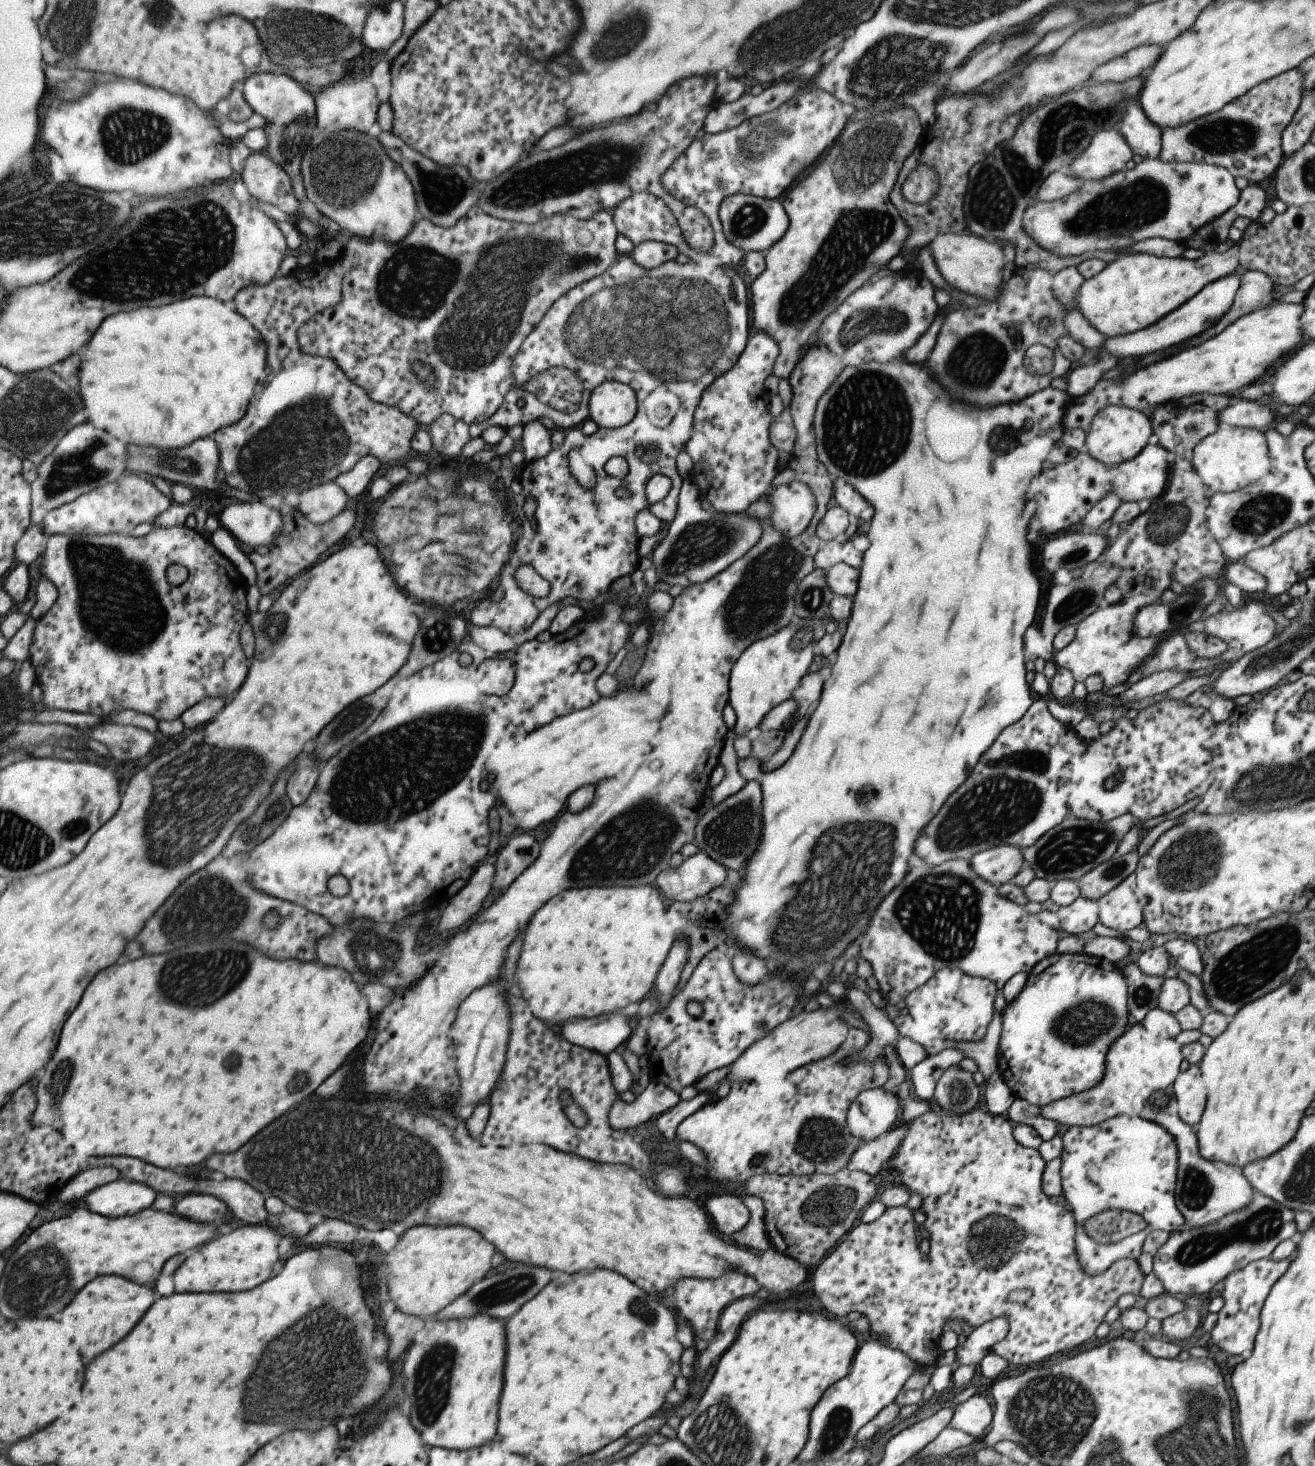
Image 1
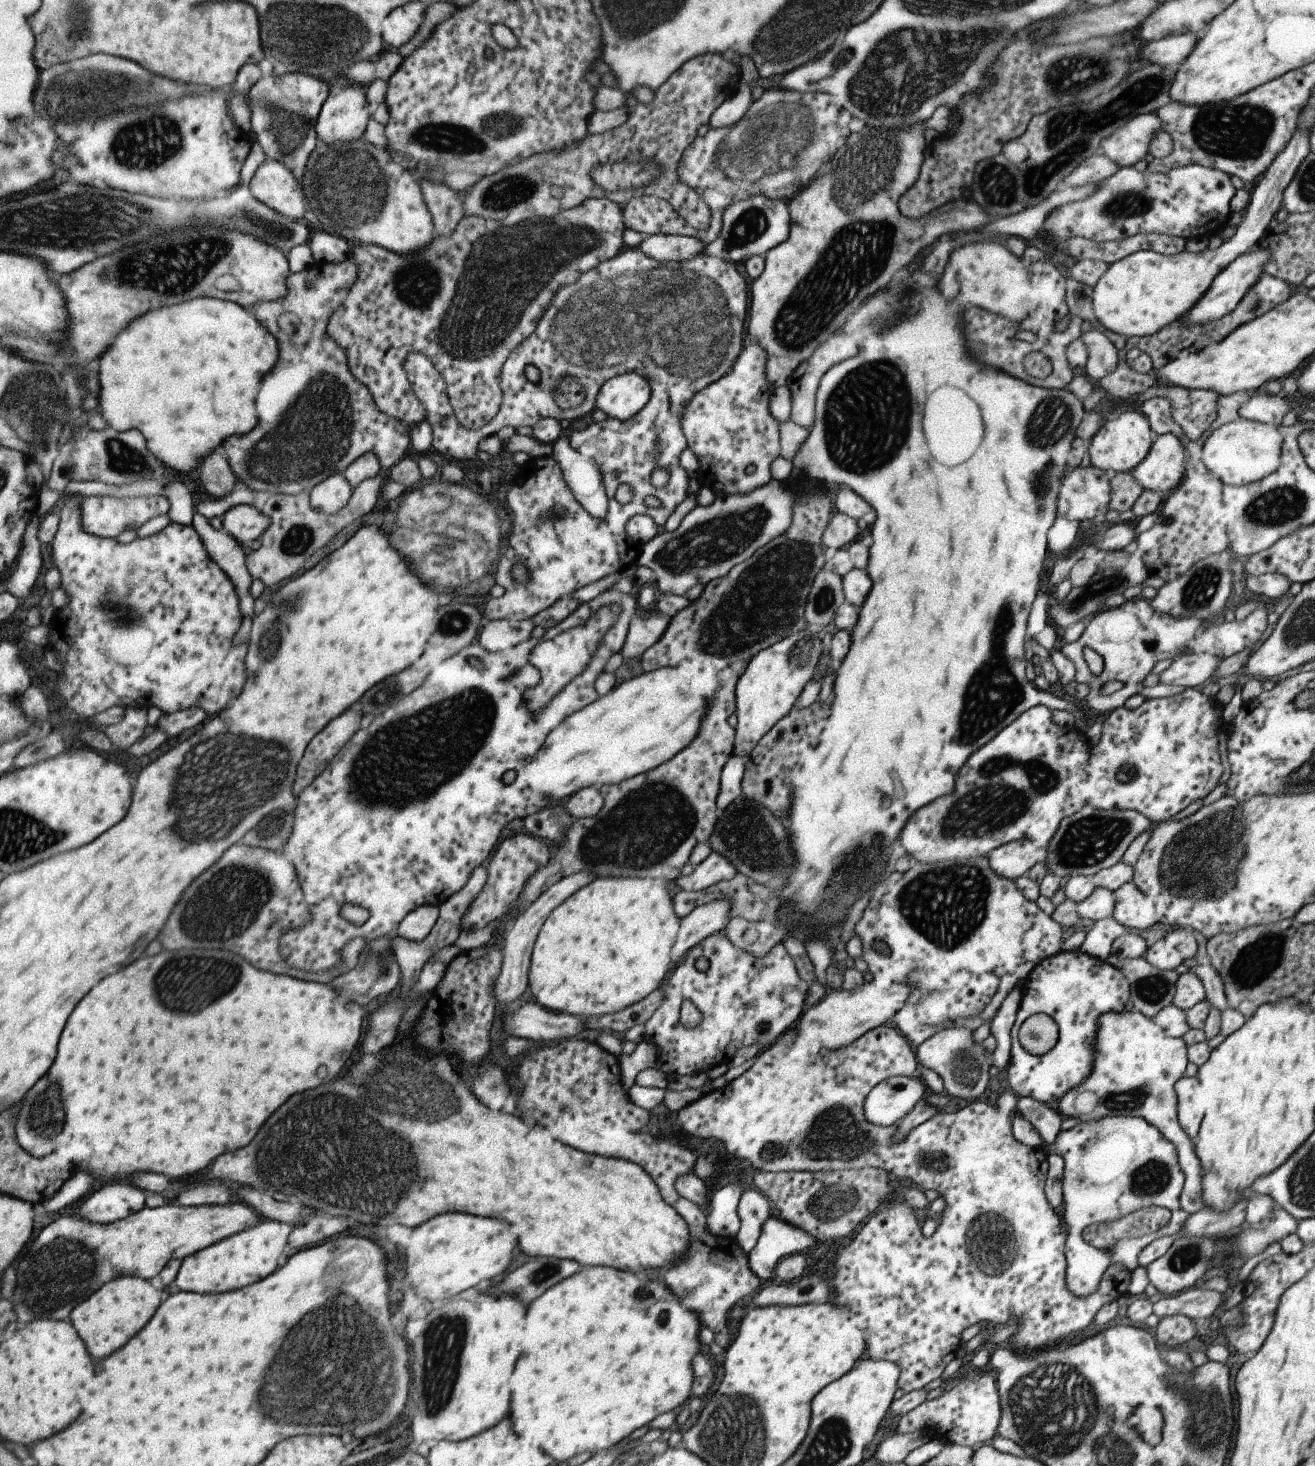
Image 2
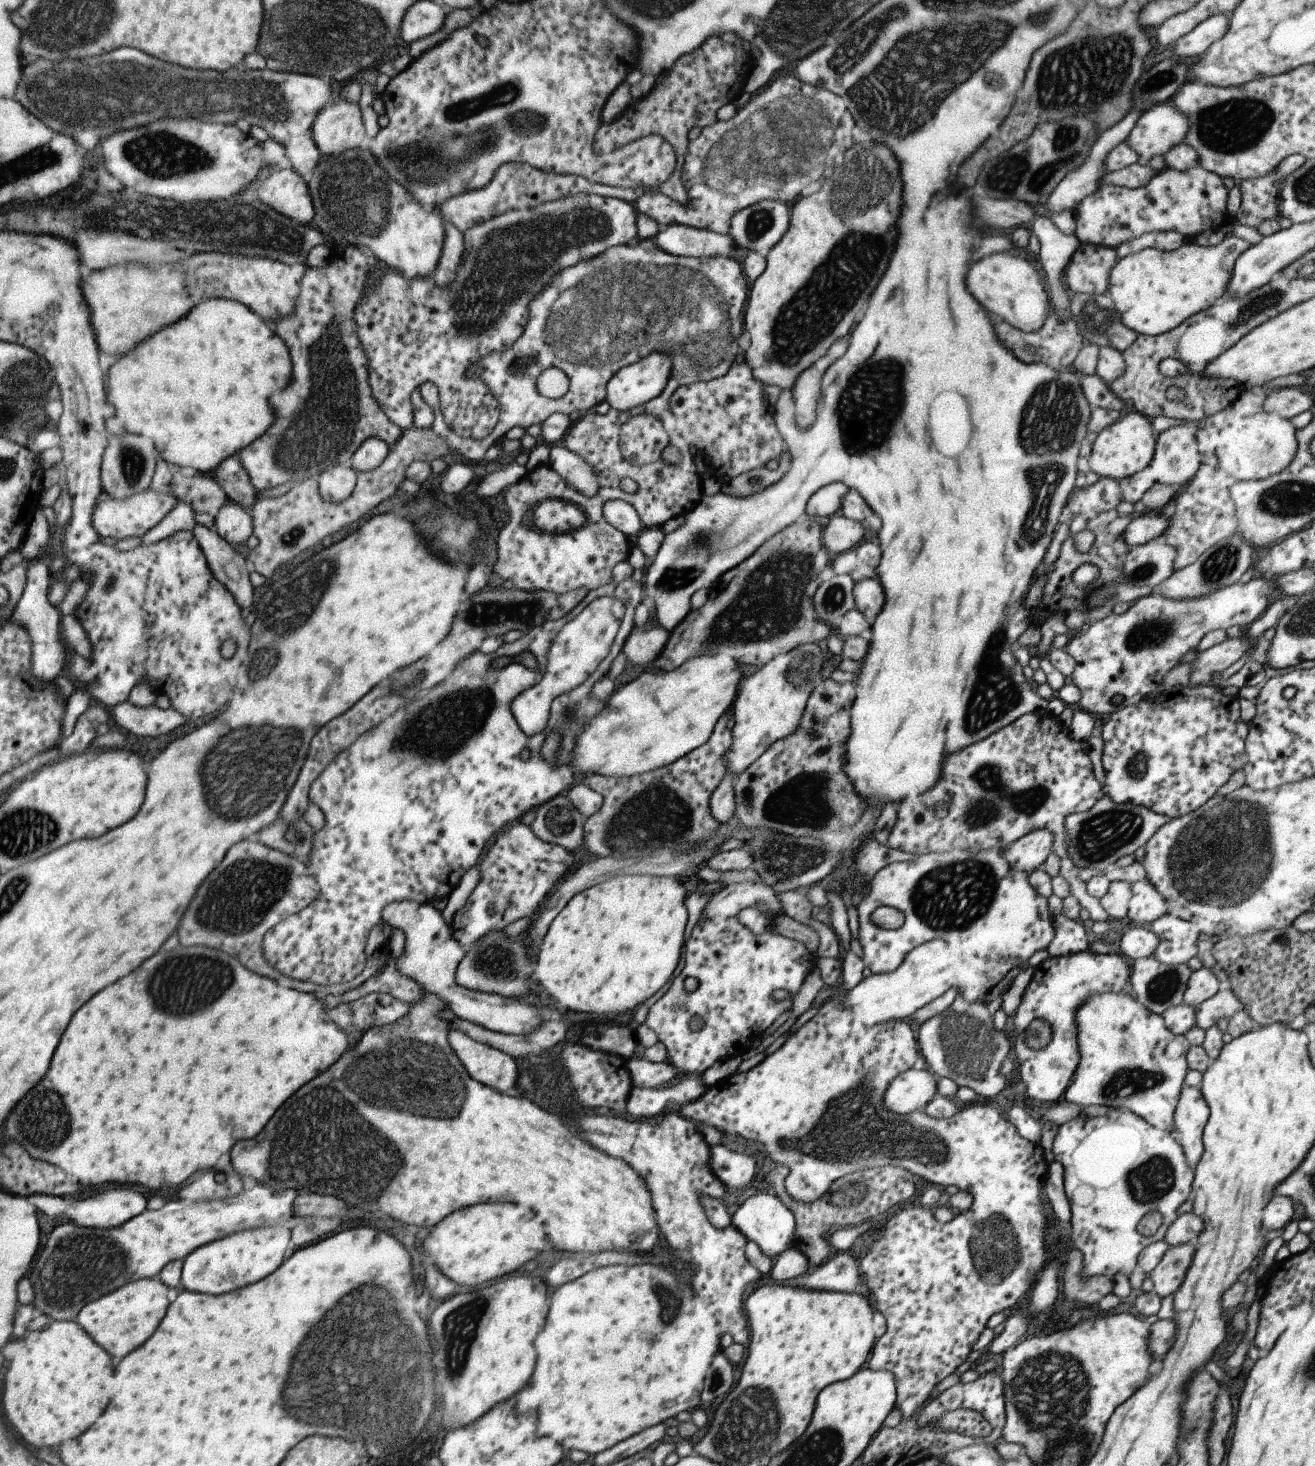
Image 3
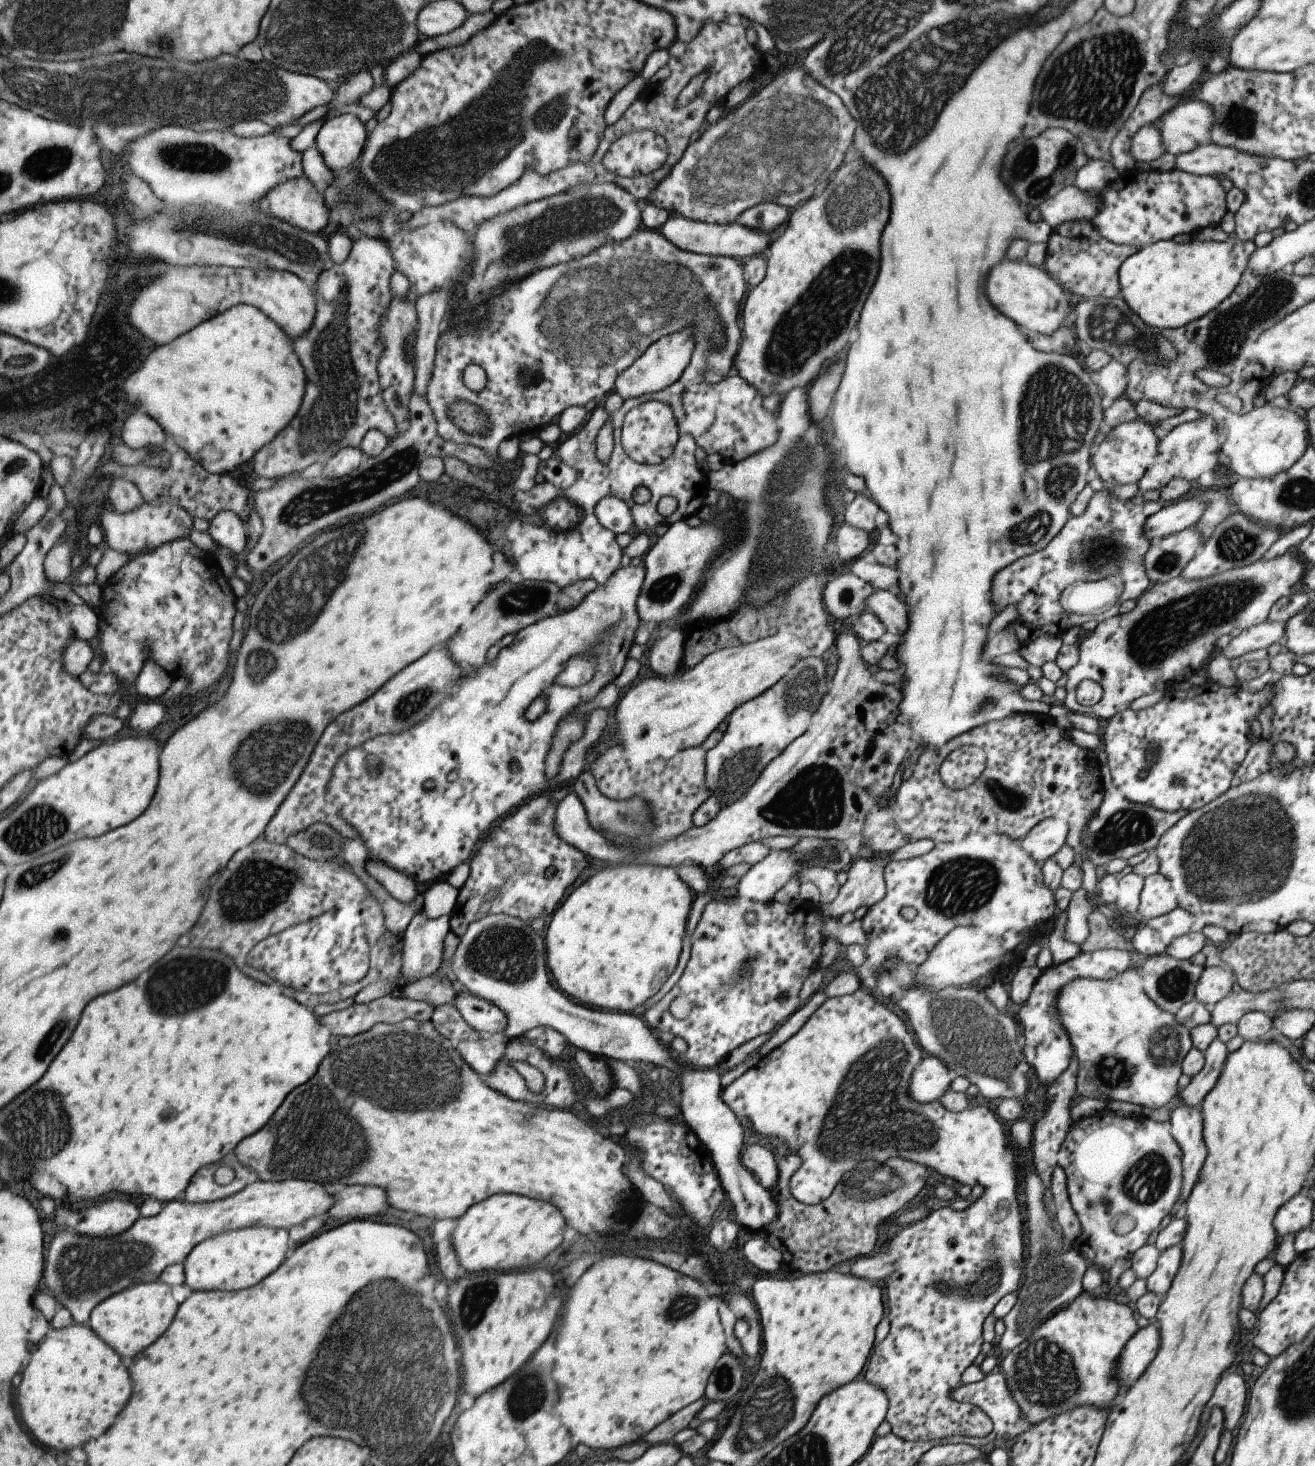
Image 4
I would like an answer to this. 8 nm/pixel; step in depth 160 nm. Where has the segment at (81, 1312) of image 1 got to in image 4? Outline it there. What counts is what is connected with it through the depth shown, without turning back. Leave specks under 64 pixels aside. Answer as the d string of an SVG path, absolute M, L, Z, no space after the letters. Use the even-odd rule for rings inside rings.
M159 1280L138 1284L110 1296L92 1312L89 1326L121 1356L135 1358L167 1332L177 1310L179 1302L173 1298L171 1285Z

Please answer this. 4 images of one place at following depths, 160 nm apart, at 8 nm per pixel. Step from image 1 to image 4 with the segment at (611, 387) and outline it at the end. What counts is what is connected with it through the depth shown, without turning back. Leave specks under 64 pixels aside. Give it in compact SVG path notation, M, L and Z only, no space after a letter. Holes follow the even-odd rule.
M683 327L678 331L658 338L651 346L646 348L646 351L629 368L626 368L614 380L612 392L619 394L624 401L642 394L656 393L668 387L678 379L683 369L689 364L693 349L694 336L689 327Z

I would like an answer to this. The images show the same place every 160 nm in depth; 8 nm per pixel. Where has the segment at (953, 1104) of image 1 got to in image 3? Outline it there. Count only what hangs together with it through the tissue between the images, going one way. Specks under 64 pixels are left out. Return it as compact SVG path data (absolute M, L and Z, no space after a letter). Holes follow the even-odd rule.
M955 998L942 1013L919 1025L916 1042L928 1070L937 1078L950 1078L958 1087L967 1086L974 1090L976 1096L993 1098L1006 1087L999 1067L1012 1044L1008 1029L1000 1031L993 1027L992 1016L986 1005Z

